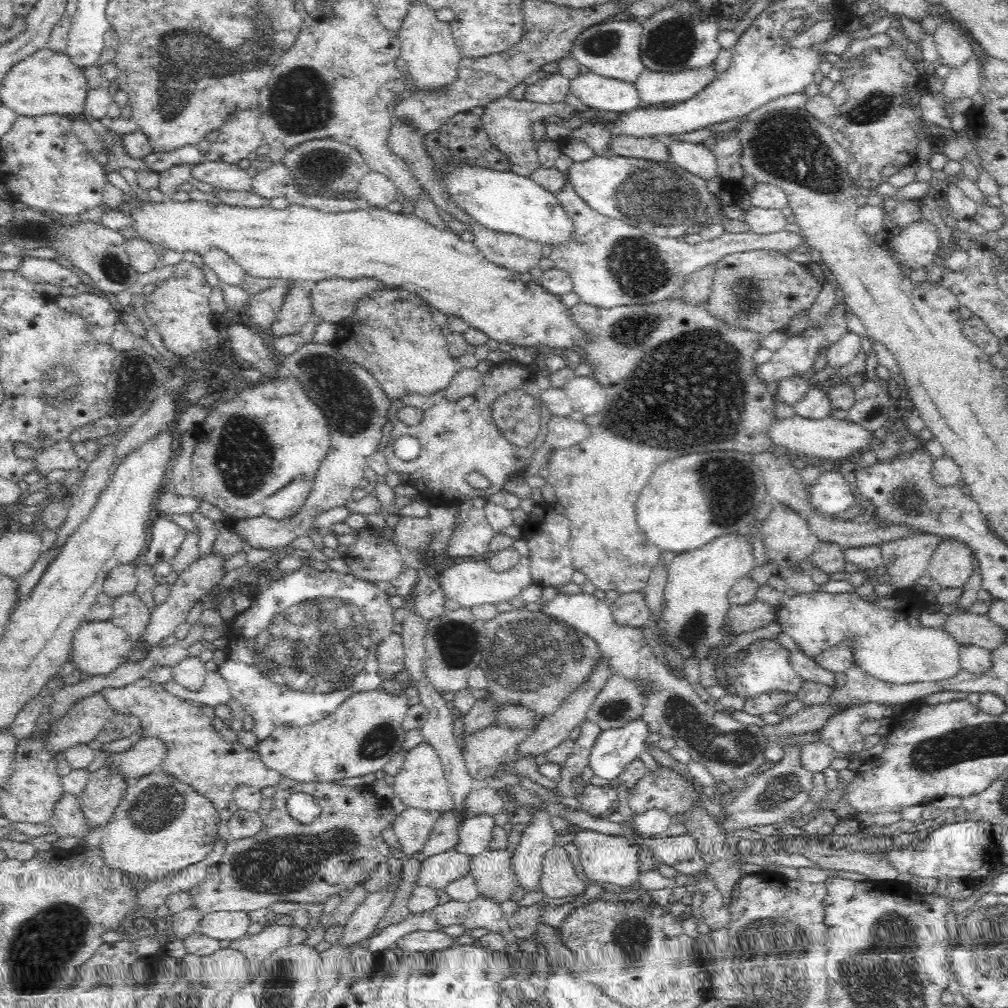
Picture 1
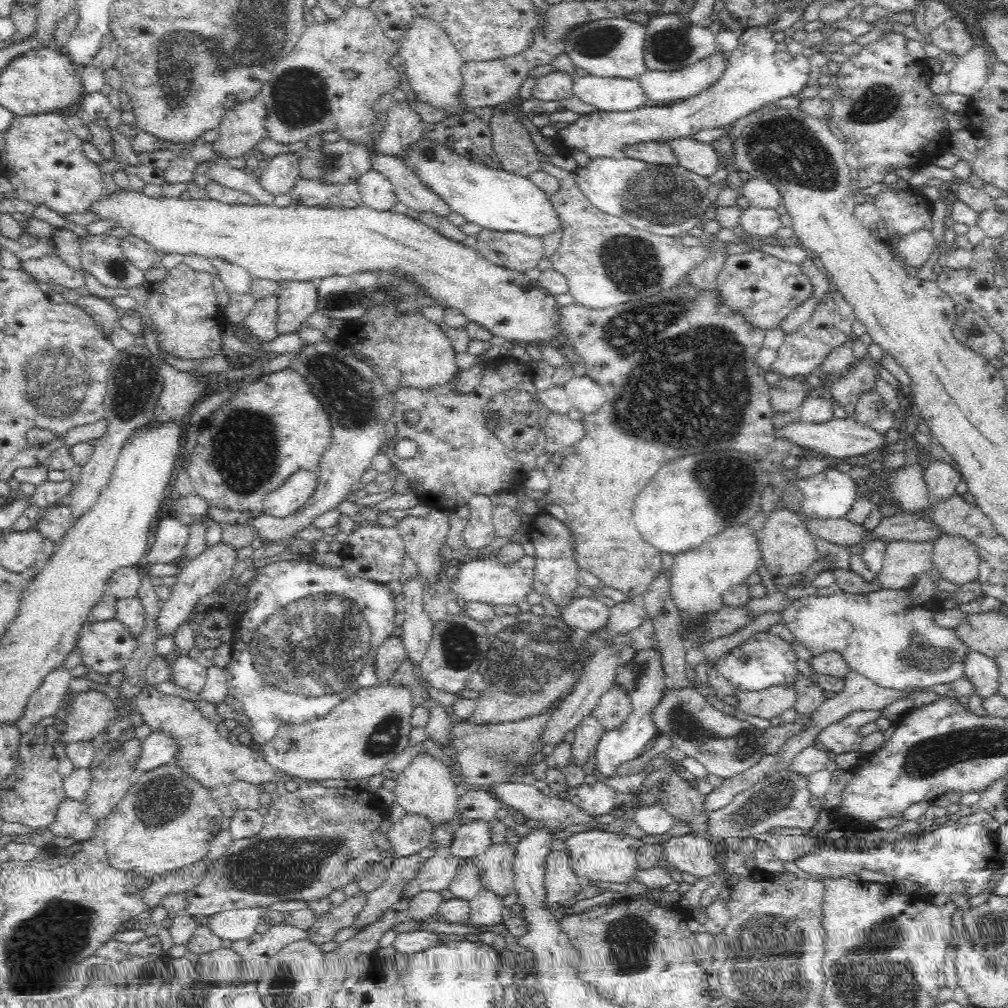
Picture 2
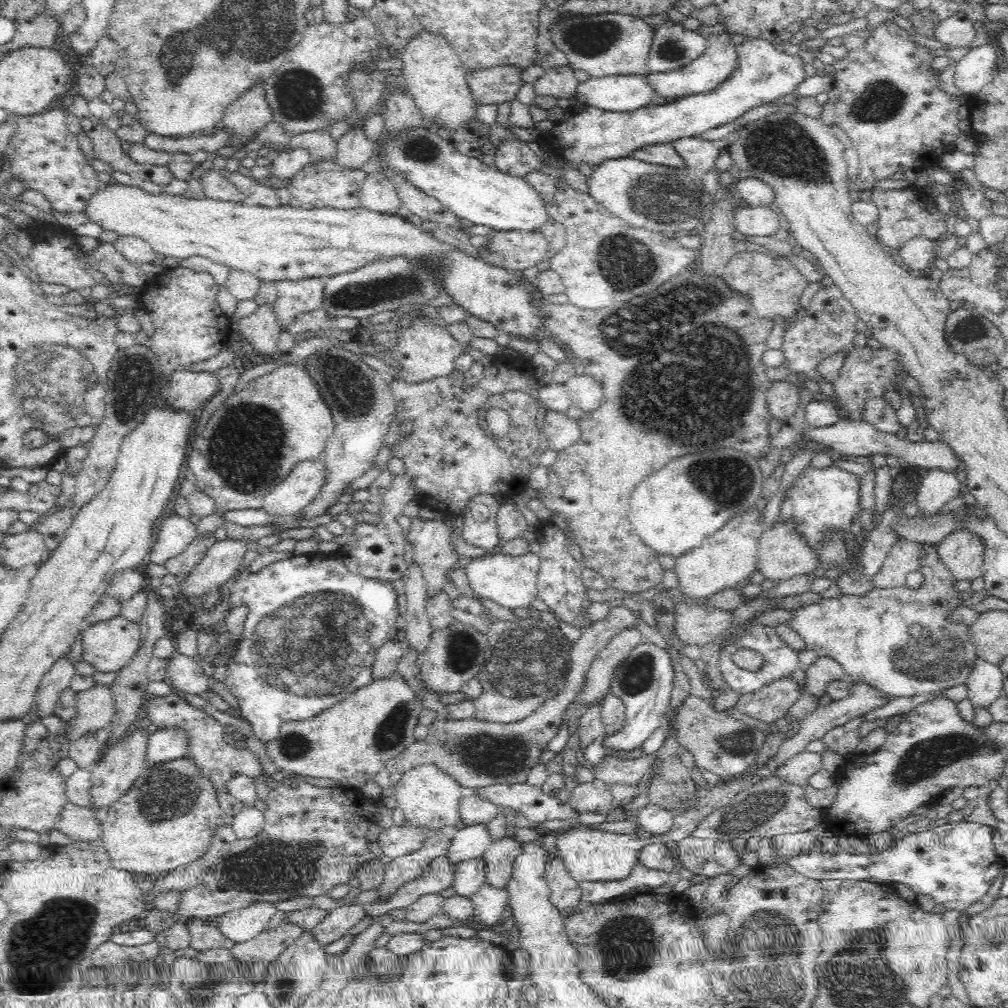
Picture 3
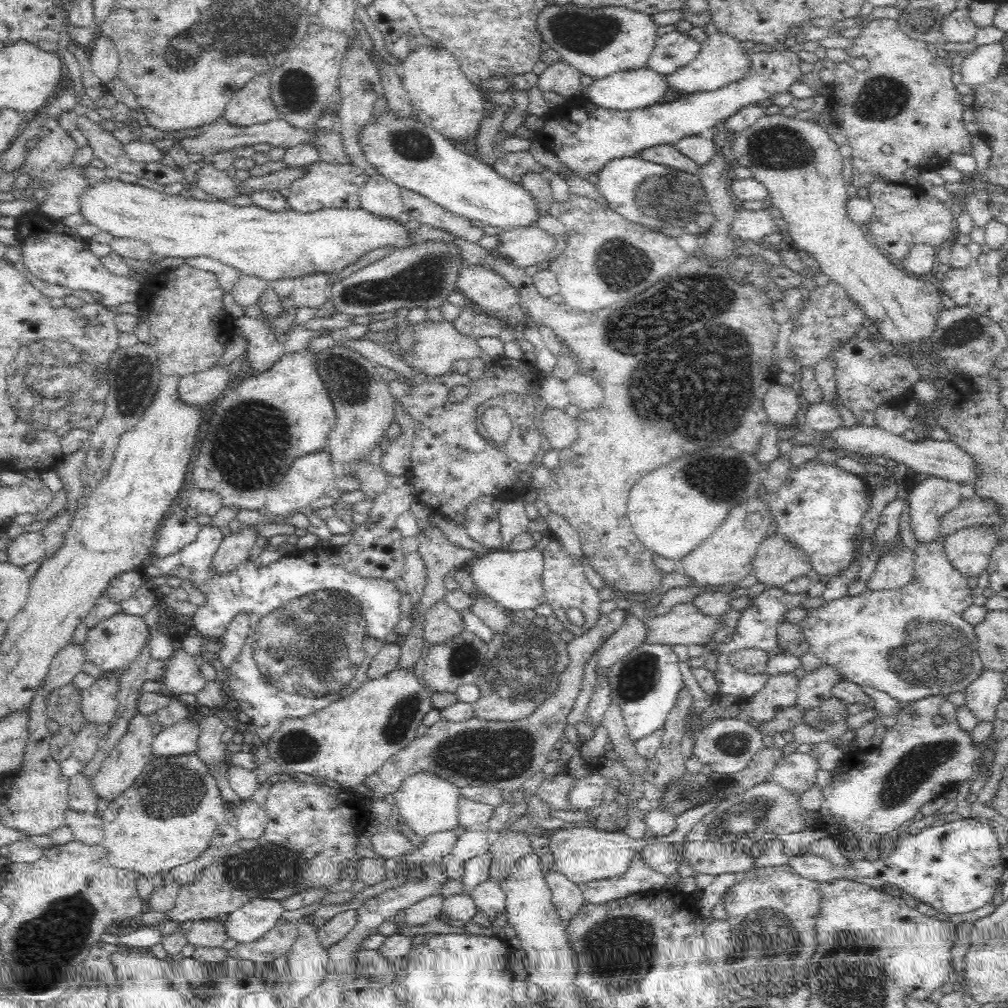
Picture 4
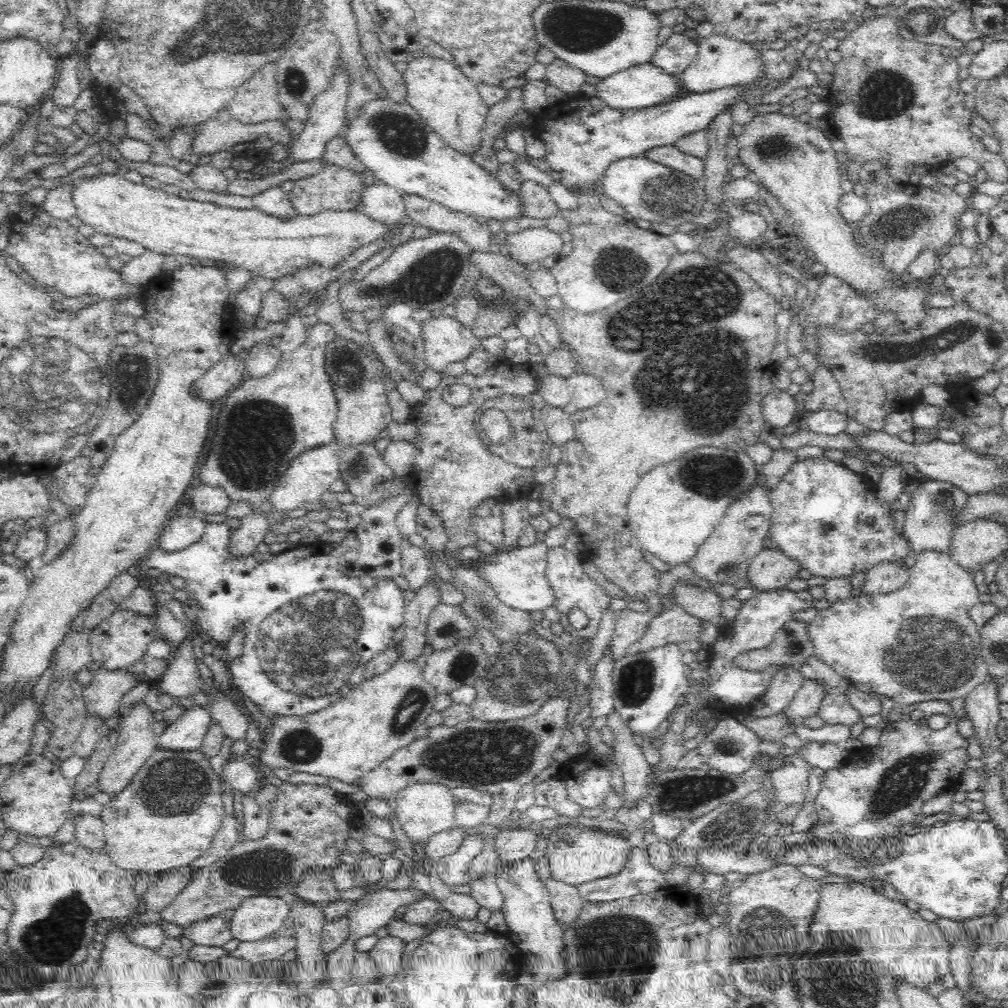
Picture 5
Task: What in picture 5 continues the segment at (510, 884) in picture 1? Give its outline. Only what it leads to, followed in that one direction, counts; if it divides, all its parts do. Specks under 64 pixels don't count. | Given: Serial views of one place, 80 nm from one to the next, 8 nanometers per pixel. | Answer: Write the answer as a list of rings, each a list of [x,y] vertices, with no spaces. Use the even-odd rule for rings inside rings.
[[[536,826],[502,829],[495,836],[496,851],[500,855],[499,864],[509,866],[529,858],[539,841],[536,833]]]

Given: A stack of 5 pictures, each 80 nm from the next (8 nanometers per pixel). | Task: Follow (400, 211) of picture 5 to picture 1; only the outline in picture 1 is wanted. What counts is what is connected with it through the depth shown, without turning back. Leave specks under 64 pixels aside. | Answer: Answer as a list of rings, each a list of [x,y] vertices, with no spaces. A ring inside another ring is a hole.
[[[374,170],[368,171],[359,181],[356,193],[360,199],[376,209],[386,209],[390,202],[397,200],[397,189],[394,184]]]

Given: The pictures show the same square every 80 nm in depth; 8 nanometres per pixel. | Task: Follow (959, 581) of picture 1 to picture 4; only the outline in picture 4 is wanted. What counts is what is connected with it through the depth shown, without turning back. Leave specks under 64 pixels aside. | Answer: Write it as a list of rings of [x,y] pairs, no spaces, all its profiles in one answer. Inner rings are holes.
[[[976,524],[949,534],[942,543],[952,566],[969,577],[987,570],[991,554],[1002,539],[999,527]]]

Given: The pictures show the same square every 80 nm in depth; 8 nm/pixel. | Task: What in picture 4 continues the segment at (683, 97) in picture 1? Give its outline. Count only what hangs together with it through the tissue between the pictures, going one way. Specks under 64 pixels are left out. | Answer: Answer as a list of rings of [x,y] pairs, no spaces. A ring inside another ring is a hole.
[[[714,33],[701,43],[700,50],[694,60],[678,69],[674,74],[667,75],[667,84],[674,96],[706,93],[744,78],[750,67],[751,62],[747,51],[740,42],[730,36]]]

